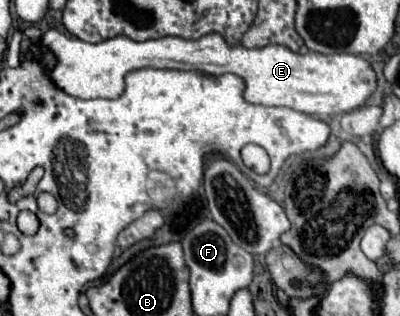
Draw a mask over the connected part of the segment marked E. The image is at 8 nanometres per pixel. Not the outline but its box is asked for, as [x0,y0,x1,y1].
[40,28,376,115]

